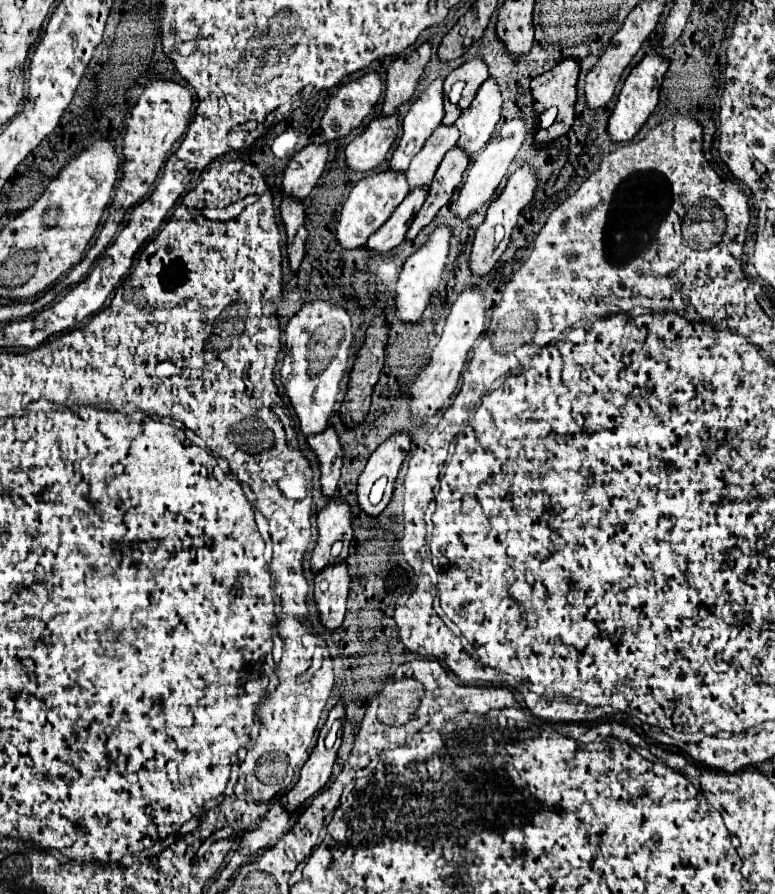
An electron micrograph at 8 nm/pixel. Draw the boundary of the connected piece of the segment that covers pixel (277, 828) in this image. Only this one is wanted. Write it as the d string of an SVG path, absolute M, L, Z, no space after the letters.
M274 803L266 817L262 819L260 827L248 835L242 835L242 849L246 845L246 851L258 851L272 847L288 829L290 813L282 807L282 803Z

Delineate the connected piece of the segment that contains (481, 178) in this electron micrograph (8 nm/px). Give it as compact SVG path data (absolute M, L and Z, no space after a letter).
M518 113L514 119L510 119L508 123L504 123L504 127L500 127L496 131L496 135L484 145L484 149L478 155L474 155L474 159L468 167L468 175L460 187L460 197L456 201L456 215L460 219L470 217L474 211L478 211L484 203L488 203L492 199L496 187L500 185L502 177L506 175L506 171L508 171L512 159L516 157L520 145L524 143L524 139L526 139L526 119L522 113Z

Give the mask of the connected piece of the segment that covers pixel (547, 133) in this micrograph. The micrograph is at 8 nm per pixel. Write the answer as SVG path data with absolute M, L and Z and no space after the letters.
M566 57L562 61L558 61L550 71L538 75L532 79L532 95L536 99L534 107L536 107L536 113L542 113L550 107L558 107L558 117L554 121L554 125L550 125L548 129L542 129L542 131L536 131L536 143L538 145L546 145L546 143L552 143L556 137L564 135L570 131L572 123L574 123L574 105L576 105L576 95L578 95L578 75L580 75L580 63L576 57Z

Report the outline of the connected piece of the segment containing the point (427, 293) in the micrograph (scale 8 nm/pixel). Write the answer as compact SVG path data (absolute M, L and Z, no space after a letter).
M440 223L428 235L426 243L406 259L406 263L400 271L400 279L396 283L396 317L400 321L406 321L406 323L420 321L420 315L426 309L426 305L430 303L430 297L436 291L436 287L440 283L440 275L448 263L450 239L452 239L452 227L446 223Z

